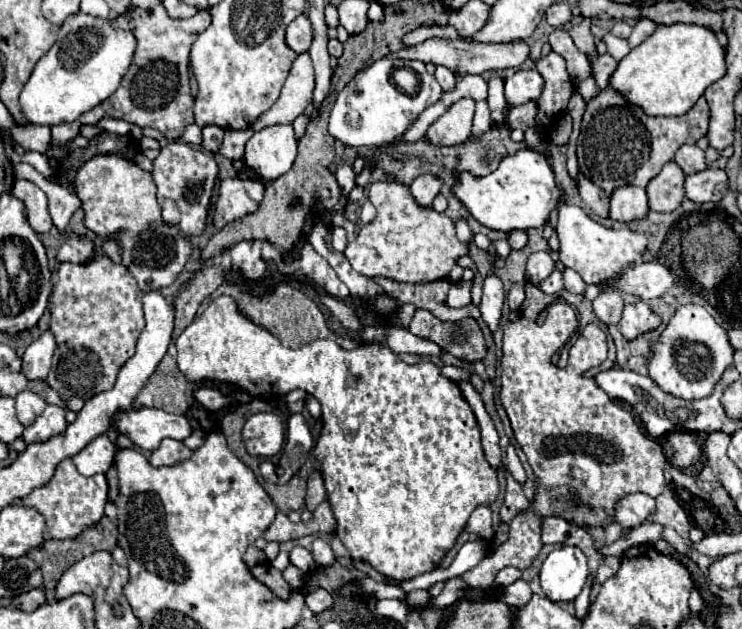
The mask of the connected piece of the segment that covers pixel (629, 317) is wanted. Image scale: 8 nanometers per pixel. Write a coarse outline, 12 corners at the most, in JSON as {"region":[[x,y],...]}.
{"region":[[641,300],[627,304],[619,330],[629,342],[661,326],[661,316]]}

